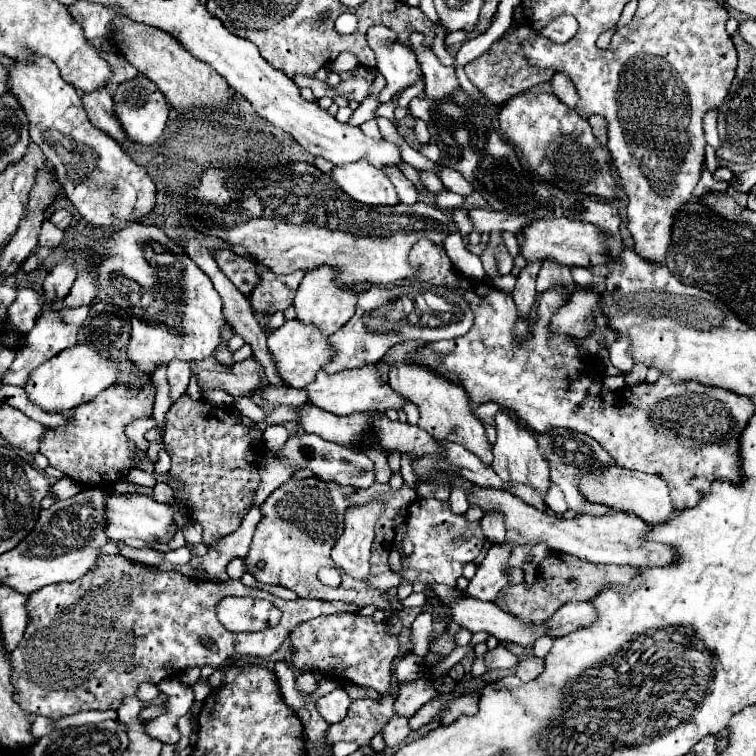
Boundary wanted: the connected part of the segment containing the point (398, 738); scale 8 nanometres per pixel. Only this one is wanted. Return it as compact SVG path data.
M394 714L394 718L390 718L390 722L384 726L384 740L388 746L398 746L408 736L408 732L408 718Z

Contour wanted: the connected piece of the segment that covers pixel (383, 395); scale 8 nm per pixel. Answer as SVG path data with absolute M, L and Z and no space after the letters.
M370 364L366 368L356 368L356 370L344 370L338 374L326 374L324 370L320 370L314 382L306 386L306 390L308 390L308 402L336 416L348 416L354 412L370 412L370 410L386 412L388 408L402 410L402 406L408 402L406 398L402 398L402 394L390 390L390 384L382 380L382 374L378 374L376 364Z

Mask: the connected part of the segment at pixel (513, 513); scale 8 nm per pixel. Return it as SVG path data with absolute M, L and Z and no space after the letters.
M474 486L474 494L468 496L468 500L478 504L482 510L500 510L504 514L506 528L518 530L530 544L546 542L554 552L572 554L586 562L654 568L654 566L670 566L678 558L674 546L666 546L646 538L650 534L650 526L642 522L642 518L620 510L608 510L604 516L576 516L572 520L566 520L550 516L546 512L538 512L536 508L524 504L520 498L512 496L506 490L490 490L478 486Z

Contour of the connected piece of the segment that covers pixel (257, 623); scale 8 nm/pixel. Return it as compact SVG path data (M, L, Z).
M230 596L218 604L218 620L230 632L264 630L280 622L280 610L266 600Z

